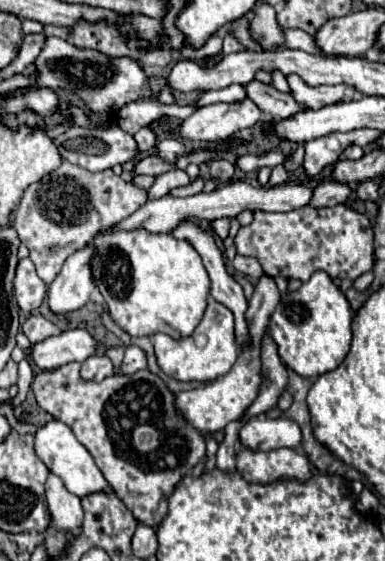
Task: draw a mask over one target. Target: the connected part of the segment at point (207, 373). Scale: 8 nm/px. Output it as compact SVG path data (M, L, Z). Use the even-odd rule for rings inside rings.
M214 299L208 301L206 313L190 337L176 341L164 333L158 333L152 337L152 341L158 367L176 381L200 381L200 383L214 381L226 375L238 357L238 347L234 341L234 317L222 303Z

